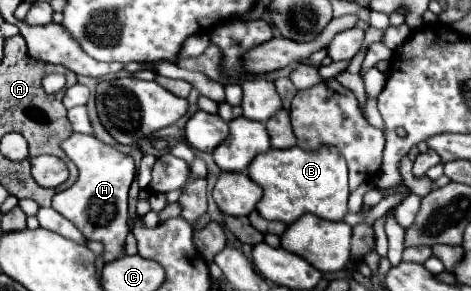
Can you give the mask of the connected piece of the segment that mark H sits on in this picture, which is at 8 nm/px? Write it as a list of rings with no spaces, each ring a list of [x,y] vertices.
[[[73,133],[63,149],[67,157],[77,165],[79,177],[73,187],[53,195],[53,209],[69,219],[87,239],[103,243],[103,263],[115,261],[125,251],[125,237],[129,233],[129,213],[127,213],[127,193],[135,179],[133,157],[105,145],[93,135]]]

